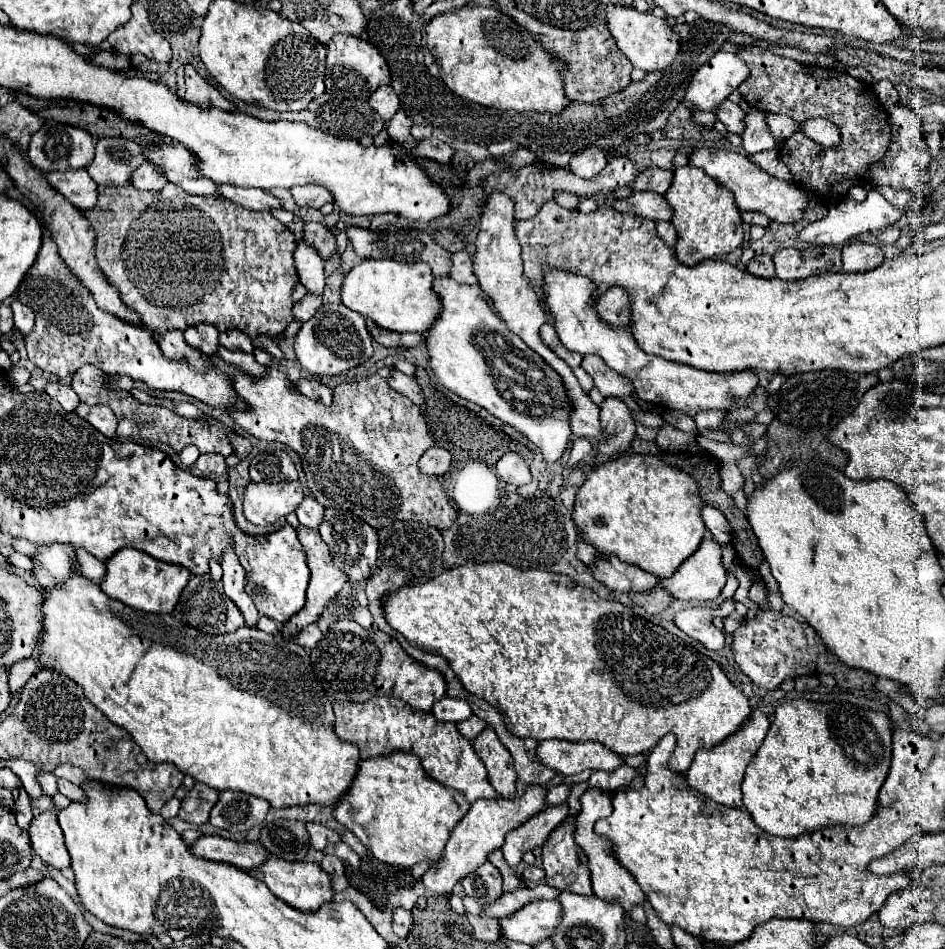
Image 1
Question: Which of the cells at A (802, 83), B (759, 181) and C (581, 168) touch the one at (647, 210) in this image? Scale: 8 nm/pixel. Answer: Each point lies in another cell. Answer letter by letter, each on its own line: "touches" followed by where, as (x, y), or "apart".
A: apart
B: apart
C: apart

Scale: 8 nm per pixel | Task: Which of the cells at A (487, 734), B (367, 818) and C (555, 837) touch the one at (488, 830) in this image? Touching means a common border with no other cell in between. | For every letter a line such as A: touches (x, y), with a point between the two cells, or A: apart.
A: touches (507, 799)
B: touches (450, 833)
C: apart

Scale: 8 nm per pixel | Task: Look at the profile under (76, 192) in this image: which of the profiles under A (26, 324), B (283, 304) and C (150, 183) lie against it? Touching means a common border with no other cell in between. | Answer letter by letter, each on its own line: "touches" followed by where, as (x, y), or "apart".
A: apart
B: touches (95, 202)
C: apart

